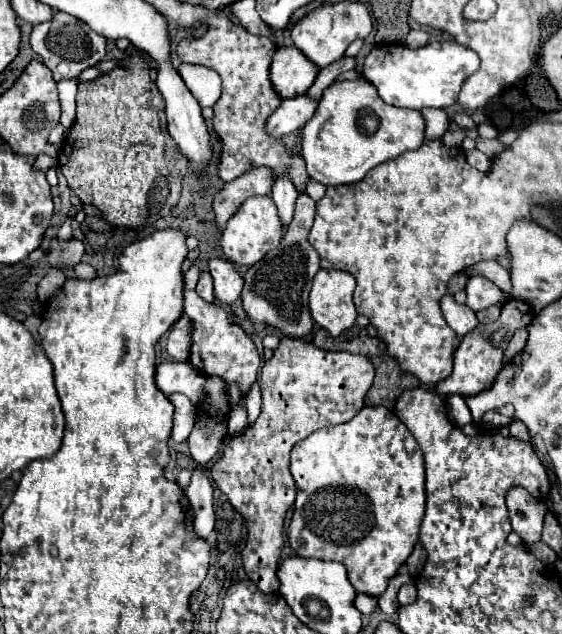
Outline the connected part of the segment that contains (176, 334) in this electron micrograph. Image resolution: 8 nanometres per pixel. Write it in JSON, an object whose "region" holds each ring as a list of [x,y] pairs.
{"region":[[[183,315],[169,331],[167,339],[167,353],[169,357],[189,357],[191,349],[191,321],[187,315]]]}

